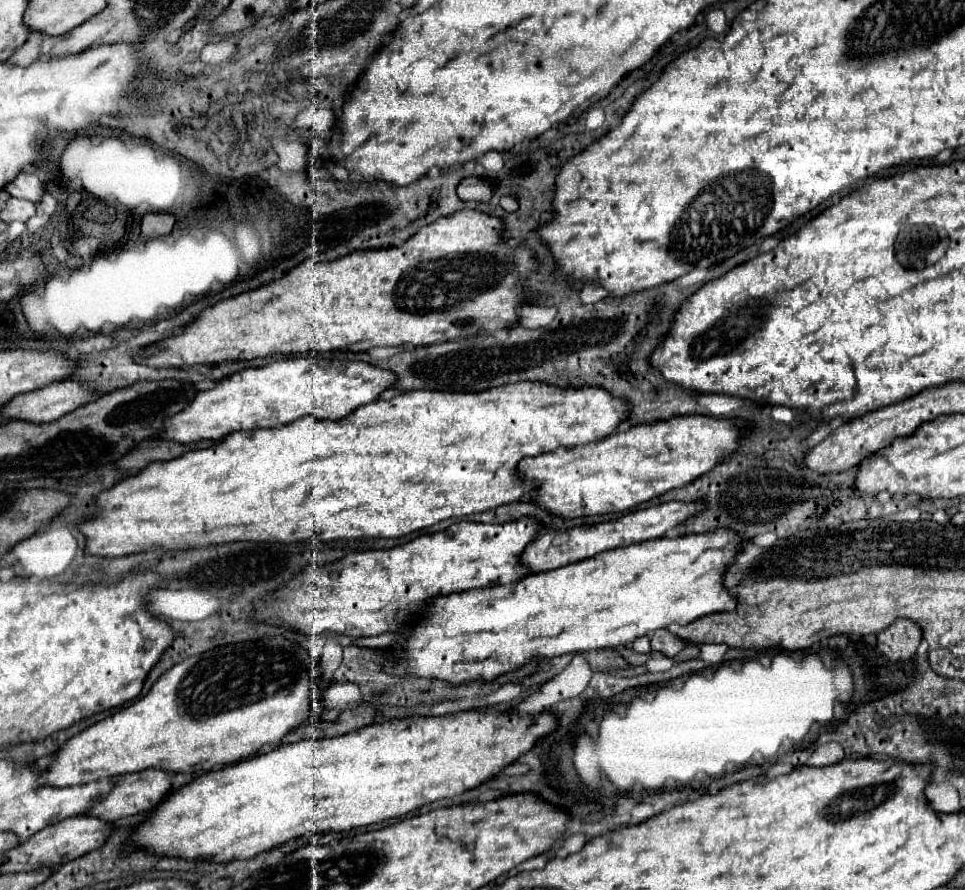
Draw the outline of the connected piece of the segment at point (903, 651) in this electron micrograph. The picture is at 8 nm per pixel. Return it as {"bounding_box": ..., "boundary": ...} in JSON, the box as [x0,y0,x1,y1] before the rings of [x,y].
{"bounding_box":[878,619,922,661],"boundary":[[[898,619],[888,629],[878,633],[878,651],[890,661],[910,659],[916,653],[920,641],[922,631],[918,625],[908,619]]]}

